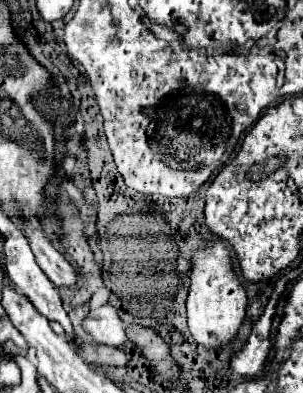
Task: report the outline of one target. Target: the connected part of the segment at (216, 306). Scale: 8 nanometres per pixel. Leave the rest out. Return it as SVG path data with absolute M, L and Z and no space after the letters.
M213 239L211 245L197 249L191 253L191 269L189 269L189 297L187 297L187 321L193 339L207 349L217 349L229 343L243 317L247 307L247 293L241 281L237 279L231 263L229 249L221 239Z

